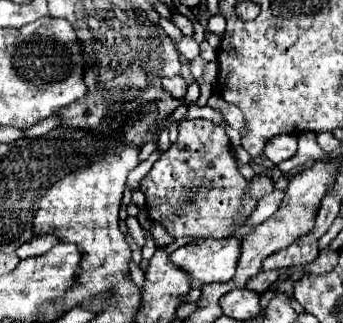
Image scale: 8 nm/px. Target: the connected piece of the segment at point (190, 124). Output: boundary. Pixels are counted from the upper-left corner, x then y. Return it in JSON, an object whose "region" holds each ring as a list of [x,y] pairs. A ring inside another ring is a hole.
{"region":[[[193,119],[193,121],[183,121],[179,125],[179,137],[177,141],[155,161],[151,171],[143,177],[141,181],[141,191],[147,197],[147,213],[153,221],[159,221],[165,225],[169,235],[173,237],[227,237],[237,231],[235,227],[235,217],[243,209],[243,199],[245,195],[251,195],[255,201],[263,199],[265,195],[273,193],[273,179],[271,177],[253,177],[245,179],[237,167],[235,167],[235,157],[229,149],[229,139],[225,131],[205,119]],[[189,195],[195,195],[195,203],[189,207],[183,207]]]}

